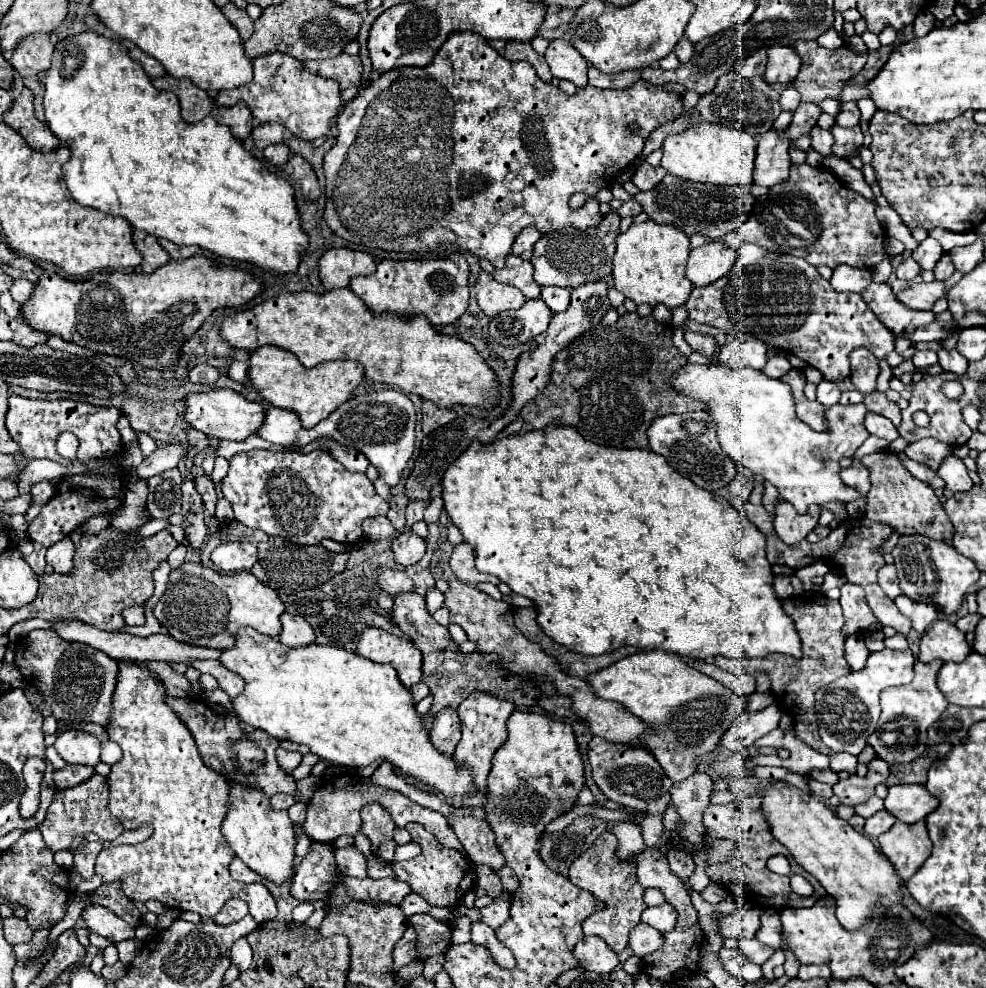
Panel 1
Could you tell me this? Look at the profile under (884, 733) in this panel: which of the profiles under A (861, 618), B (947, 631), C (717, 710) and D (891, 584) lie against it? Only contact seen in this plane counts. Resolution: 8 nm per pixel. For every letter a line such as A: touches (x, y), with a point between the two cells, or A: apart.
A: apart
B: touches (931, 660)
C: apart
D: apart

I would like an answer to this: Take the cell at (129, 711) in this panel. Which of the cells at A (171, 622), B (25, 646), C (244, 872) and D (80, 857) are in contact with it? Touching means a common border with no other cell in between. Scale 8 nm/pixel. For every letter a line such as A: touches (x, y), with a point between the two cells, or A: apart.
A: apart
B: touches (112, 694)
C: touches (239, 880)
D: touches (95, 860)

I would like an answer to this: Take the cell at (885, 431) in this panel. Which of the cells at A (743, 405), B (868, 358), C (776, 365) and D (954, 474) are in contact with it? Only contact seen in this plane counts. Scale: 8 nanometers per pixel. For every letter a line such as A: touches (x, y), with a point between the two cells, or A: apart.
A: touches (864, 424)
B: apart
C: apart
D: apart

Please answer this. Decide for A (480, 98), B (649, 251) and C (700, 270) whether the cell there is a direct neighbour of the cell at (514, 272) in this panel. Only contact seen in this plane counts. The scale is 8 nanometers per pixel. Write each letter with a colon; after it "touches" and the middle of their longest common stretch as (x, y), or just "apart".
A: touches (505, 260)
B: apart
C: apart

